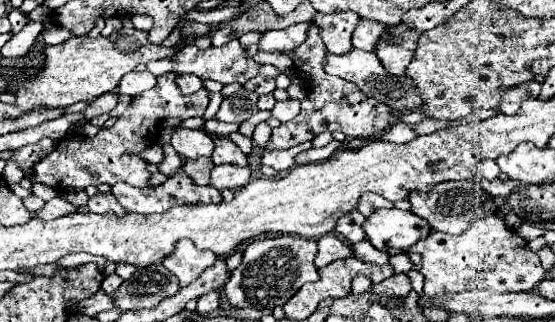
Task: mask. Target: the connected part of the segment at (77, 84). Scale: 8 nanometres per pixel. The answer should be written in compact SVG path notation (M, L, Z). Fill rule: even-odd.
M136 27L120 29L110 37L72 37L60 45L46 47L46 67L34 81L28 81L16 89L16 107L22 111L32 111L38 107L70 107L82 99L96 99L108 91L114 91L120 79L136 65L148 63L150 59L170 57L178 49L178 43L172 47L150 43L148 31Z

